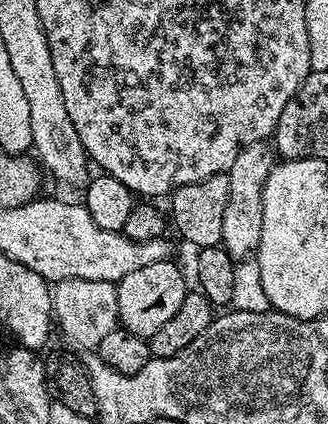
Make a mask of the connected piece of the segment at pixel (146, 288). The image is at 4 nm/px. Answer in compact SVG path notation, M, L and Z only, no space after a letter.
M167 259L150 263L141 270L130 271L129 274L115 284L117 290L117 314L119 323L129 334L149 338L157 334L157 329L166 320L173 318L189 291L189 286L181 274L178 263L174 259Z

